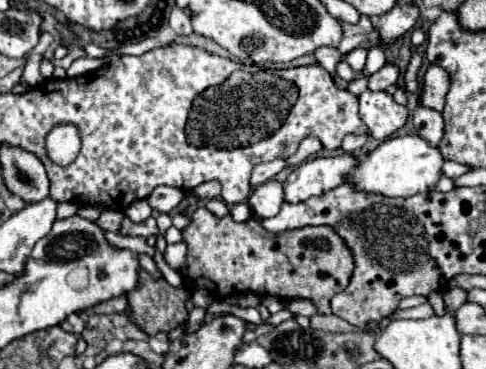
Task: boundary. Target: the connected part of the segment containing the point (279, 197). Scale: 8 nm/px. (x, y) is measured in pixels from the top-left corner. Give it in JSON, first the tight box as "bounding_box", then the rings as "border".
{"bounding_box":[248,181,284,217],"border":[[[268,181],[252,191],[248,197],[248,207],[258,217],[272,217],[280,211],[284,203],[284,189],[280,181]]]}

